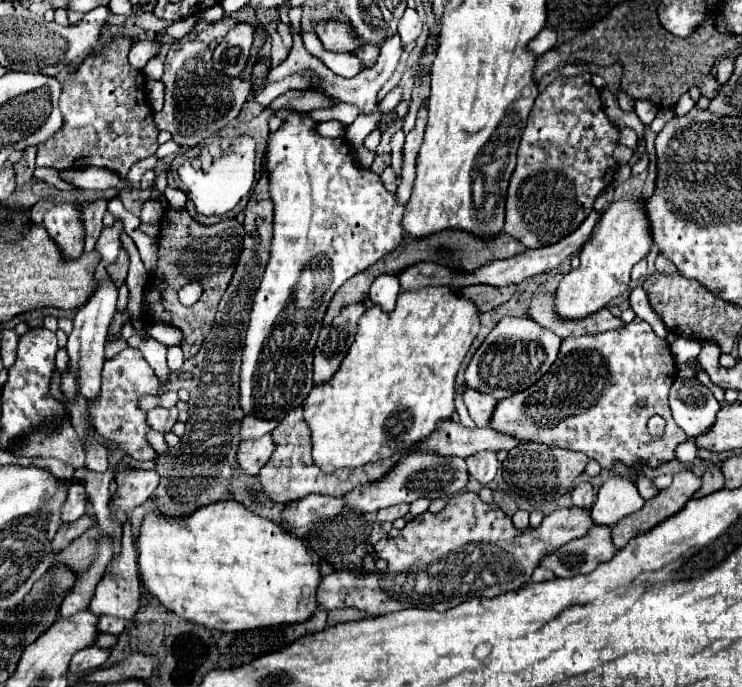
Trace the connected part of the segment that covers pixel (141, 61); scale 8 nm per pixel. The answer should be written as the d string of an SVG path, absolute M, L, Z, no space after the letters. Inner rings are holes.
M138 41L132 45L130 53L128 53L128 61L130 65L134 65L136 69L142 69L158 51L160 51L162 43L152 43L152 41Z

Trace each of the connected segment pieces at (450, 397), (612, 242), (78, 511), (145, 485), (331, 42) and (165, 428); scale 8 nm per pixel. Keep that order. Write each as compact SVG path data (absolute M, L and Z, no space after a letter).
M428 287L418 291L400 291L396 309L386 313L372 305L358 323L358 335L336 375L310 391L304 401L304 419L312 429L314 461L330 473L338 467L358 467L386 459L396 451L426 439L434 433L438 421L454 413L454 381L480 331L478 305L460 295L456 287Z
M626 193L618 197L594 227L592 239L580 251L580 267L560 281L554 293L554 309L564 321L578 321L604 309L612 299L620 297L630 283L632 267L644 259L652 247L650 227L642 209L642 193Z
M80 481L72 483L70 493L68 493L68 501L66 501L64 511L62 511L62 521L64 521L64 523L76 521L78 517L82 517L82 515L86 513L86 505L88 505L86 485L80 483Z
M120 467L118 475L116 475L116 483L118 483L118 491L114 493L110 507L112 509L122 509L124 513L130 513L132 509L136 509L138 505L142 505L158 487L160 475L156 471L128 471L126 467Z
M320 21L316 23L316 33L322 41L322 45L328 51L336 51L336 53L352 53L356 51L362 43L356 37L354 29L346 23L338 23L338 21Z
M157 407L147 412L148 424L150 427L154 427L156 431L160 431L162 435L172 431L176 417L178 417L177 407L172 407L172 409Z

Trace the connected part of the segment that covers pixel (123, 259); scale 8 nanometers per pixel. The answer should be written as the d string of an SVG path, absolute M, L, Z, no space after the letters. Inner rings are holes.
M122 249L122 253L118 255L118 259L108 269L110 269L108 273L114 279L114 283L122 285L122 281L126 279L126 273L128 273L128 253Z

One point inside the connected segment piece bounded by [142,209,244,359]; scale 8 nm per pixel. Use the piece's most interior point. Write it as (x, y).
(190, 252)

